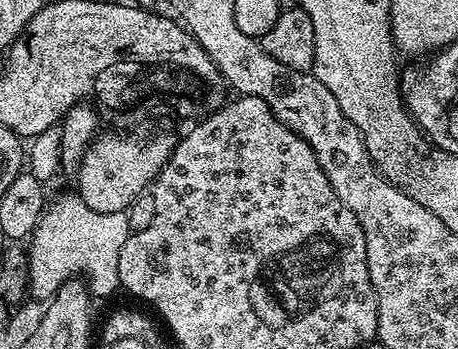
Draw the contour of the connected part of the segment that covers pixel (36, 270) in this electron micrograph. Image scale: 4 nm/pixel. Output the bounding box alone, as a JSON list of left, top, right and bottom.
[28,194,130,302]

